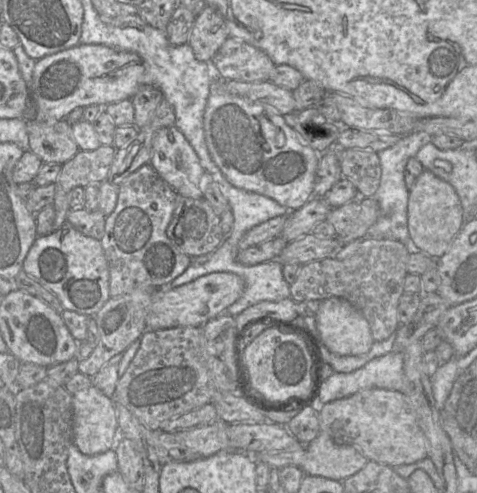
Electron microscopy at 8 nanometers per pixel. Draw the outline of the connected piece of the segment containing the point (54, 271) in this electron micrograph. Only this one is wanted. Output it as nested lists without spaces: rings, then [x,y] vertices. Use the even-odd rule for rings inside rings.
[[[67,221],[57,231],[37,237],[23,271],[55,294],[66,310],[82,315],[95,316],[111,298],[109,265],[101,241],[84,235]]]

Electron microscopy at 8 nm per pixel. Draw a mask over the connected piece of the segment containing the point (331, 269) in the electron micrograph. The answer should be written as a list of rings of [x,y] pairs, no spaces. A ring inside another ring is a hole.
[[[363,238],[358,249],[344,260],[327,257],[311,261],[301,266],[294,283],[290,285],[291,298],[296,303],[323,300],[338,297],[354,305],[368,321],[374,341],[383,341],[389,338],[399,327],[398,304],[404,293],[404,280],[408,275],[406,264],[410,252],[398,240]]]

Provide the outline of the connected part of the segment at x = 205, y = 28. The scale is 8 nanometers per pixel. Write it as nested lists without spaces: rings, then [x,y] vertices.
[[[207,4],[196,16],[187,43],[198,60],[209,63],[228,37],[224,17],[214,6]]]

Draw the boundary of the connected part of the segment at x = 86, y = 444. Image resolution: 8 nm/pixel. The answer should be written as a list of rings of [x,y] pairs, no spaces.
[[[95,386],[73,395],[73,444],[81,453],[93,456],[113,448],[118,419],[114,401]]]

